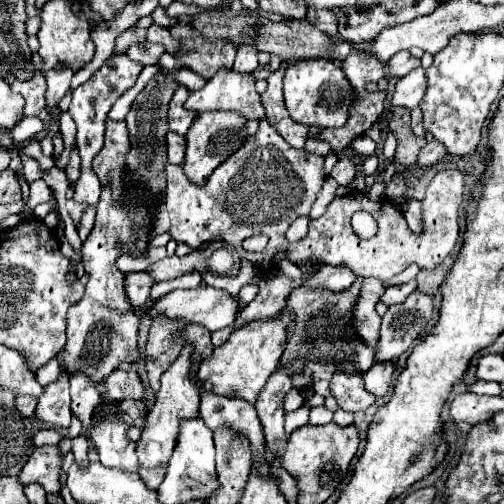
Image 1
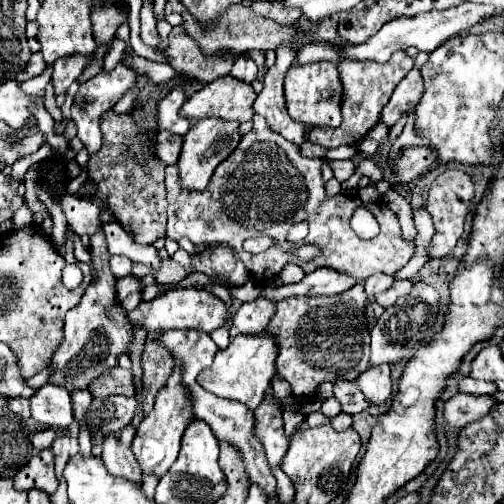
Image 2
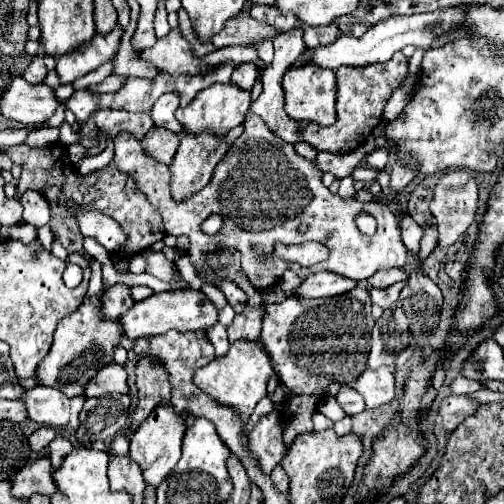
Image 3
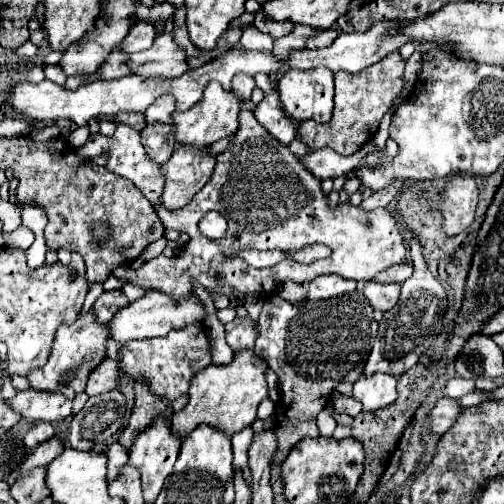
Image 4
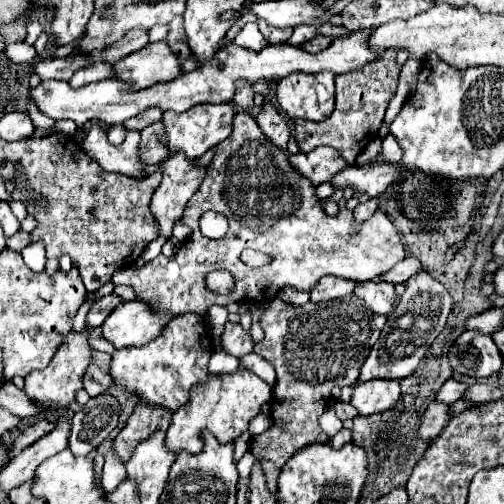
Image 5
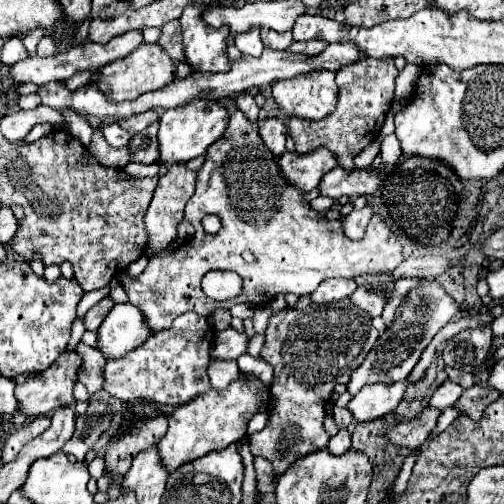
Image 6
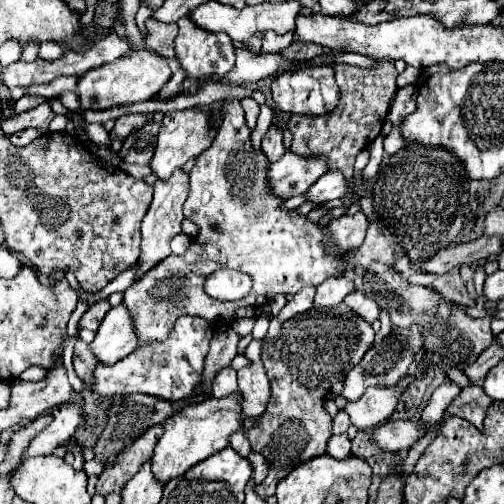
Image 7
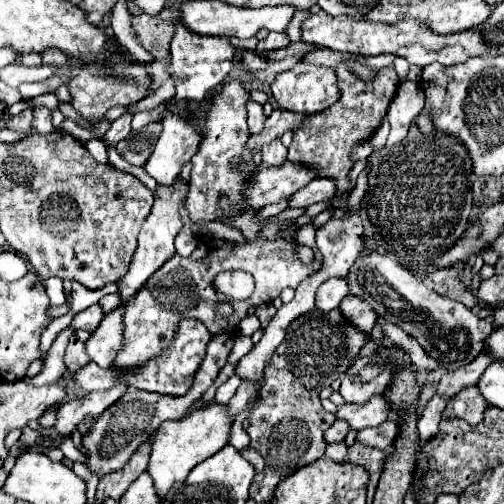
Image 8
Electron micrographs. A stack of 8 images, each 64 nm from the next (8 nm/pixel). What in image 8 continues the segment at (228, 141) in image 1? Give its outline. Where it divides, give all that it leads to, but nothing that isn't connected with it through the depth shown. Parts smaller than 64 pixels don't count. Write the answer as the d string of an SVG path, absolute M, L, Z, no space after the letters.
M180 180L180 184L176 184L176 188L158 188L156 190L156 200L154 200L154 208L148 216L148 220L142 224L140 236L138 236L138 248L134 252L130 270L118 280L118 296L122 300L120 306L126 306L138 292L140 288L146 286L146 282L152 278L152 274L156 270L160 270L172 256L174 256L174 238L182 228L180 216L178 216L178 206L186 200L186 192L188 186Z

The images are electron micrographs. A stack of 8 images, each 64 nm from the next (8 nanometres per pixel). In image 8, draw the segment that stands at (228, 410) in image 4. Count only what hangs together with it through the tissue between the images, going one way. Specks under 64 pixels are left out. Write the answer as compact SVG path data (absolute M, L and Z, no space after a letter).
M216 402L208 404L206 408L192 410L188 416L184 416L178 422L162 422L156 434L152 436L152 446L150 446L150 462L148 462L148 474L154 480L154 488L158 496L164 500L168 490L174 486L178 480L186 480L188 472L206 460L208 456L216 454L220 448L226 446L230 436L230 420L226 406L220 406Z

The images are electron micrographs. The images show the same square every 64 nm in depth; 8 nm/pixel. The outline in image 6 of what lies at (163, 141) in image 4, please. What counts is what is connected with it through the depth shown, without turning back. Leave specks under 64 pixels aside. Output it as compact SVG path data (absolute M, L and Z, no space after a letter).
M158 122L150 124L144 132L132 136L128 148L130 148L130 160L132 162L142 162L142 164L154 164L156 162L156 134L158 134Z

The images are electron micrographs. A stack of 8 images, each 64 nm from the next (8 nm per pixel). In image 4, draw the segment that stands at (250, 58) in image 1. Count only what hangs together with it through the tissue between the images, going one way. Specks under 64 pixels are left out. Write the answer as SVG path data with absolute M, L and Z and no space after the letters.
M234 76L232 80L232 92L236 94L236 98L240 98L242 102L250 102L250 96L252 96L252 90L254 90L254 78L252 76Z

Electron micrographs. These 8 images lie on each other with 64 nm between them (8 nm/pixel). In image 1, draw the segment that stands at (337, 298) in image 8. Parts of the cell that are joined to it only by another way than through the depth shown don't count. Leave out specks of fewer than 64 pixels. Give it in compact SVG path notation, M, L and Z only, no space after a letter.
M320 264L316 272L302 282L302 288L326 288L330 292L342 292L352 286L356 276L348 268L332 268L328 264Z

